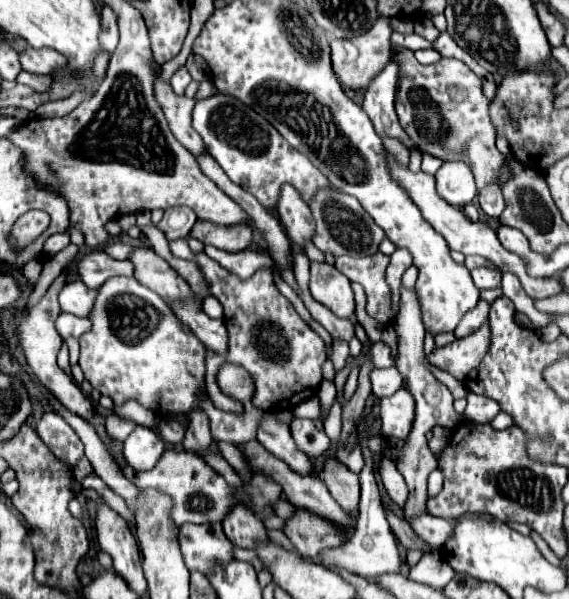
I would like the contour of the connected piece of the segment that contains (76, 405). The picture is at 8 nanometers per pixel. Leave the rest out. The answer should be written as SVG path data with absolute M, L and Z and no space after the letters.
M67 265L67 267L61 271L61 275L53 281L53 285L49 287L47 295L45 295L31 311L27 311L27 313L23 315L23 319L19 321L17 329L19 329L19 339L21 339L21 347L23 347L23 351L25 351L27 363L29 363L29 367L31 367L31 371L37 375L37 379L39 379L69 411L73 411L73 413L77 413L81 419L93 423L95 407L93 407L91 399L83 395L83 391L81 391L79 385L73 381L73 377L67 375L63 369L59 369L59 365L57 365L57 361L55 361L55 359L57 359L57 353L59 353L59 347L61 347L61 343L63 343L61 335L59 335L57 329L55 329L55 319L57 319L59 313L61 313L59 303L57 303L57 295L59 295L59 291L63 289L63 285L67 283L67 275L69 275L69 265Z

